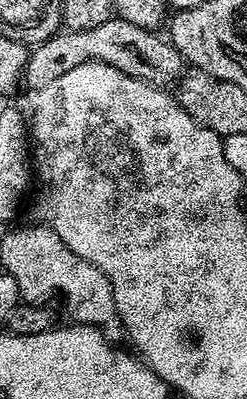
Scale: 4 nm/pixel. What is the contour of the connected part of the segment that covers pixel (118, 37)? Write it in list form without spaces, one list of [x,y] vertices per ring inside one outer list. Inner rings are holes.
[[[120,18],[103,22],[103,26],[91,26],[91,30],[58,31],[56,35],[42,39],[42,44],[30,51],[24,83],[29,83],[33,90],[40,90],[51,86],[55,78],[63,78],[67,70],[75,70],[75,66],[100,62],[109,64],[115,70],[141,80],[144,84],[152,84],[162,90],[168,89],[181,79],[186,71],[187,61],[164,35],[157,35],[161,34],[154,29],[135,26],[135,22]]]

